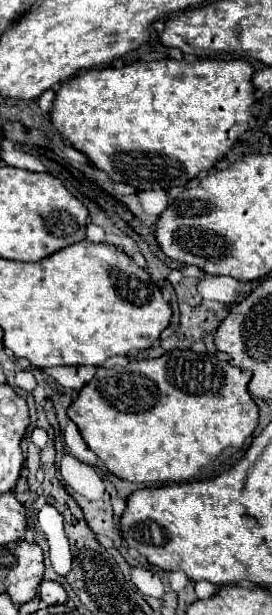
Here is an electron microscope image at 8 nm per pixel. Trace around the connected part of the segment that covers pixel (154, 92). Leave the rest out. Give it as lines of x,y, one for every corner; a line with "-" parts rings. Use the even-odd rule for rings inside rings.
187,57
183,61
175,61
175,59
163,59
163,61
137,61
133,65
125,65
121,69
113,69
113,67
103,67
103,69
89,69
83,75
77,75
73,79
69,79
67,83
63,83
57,89
57,97
55,97
55,105
51,111
51,121
55,125
55,129
63,135
63,139
67,139
73,147
77,147
79,151
83,151
89,161
105,171
113,181
121,181
121,183
129,183
133,185
137,191
147,191
147,189
171,189
171,187
179,187
179,185
187,185
193,177
201,177
205,175
209,169
213,169
219,161
223,161
223,157
233,149
233,145
239,141
239,137
249,129
249,119
253,117
251,107
255,105
255,85
253,85
253,67
243,61
243,59
193,59

